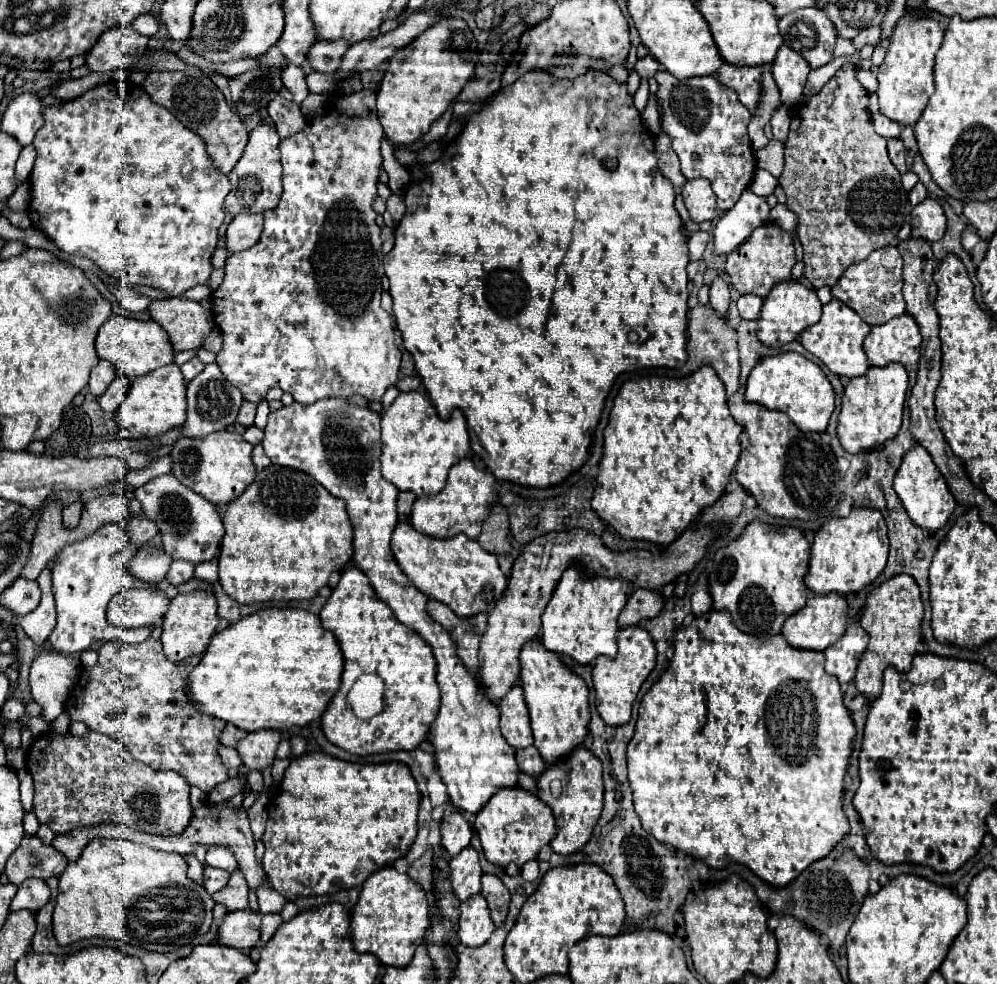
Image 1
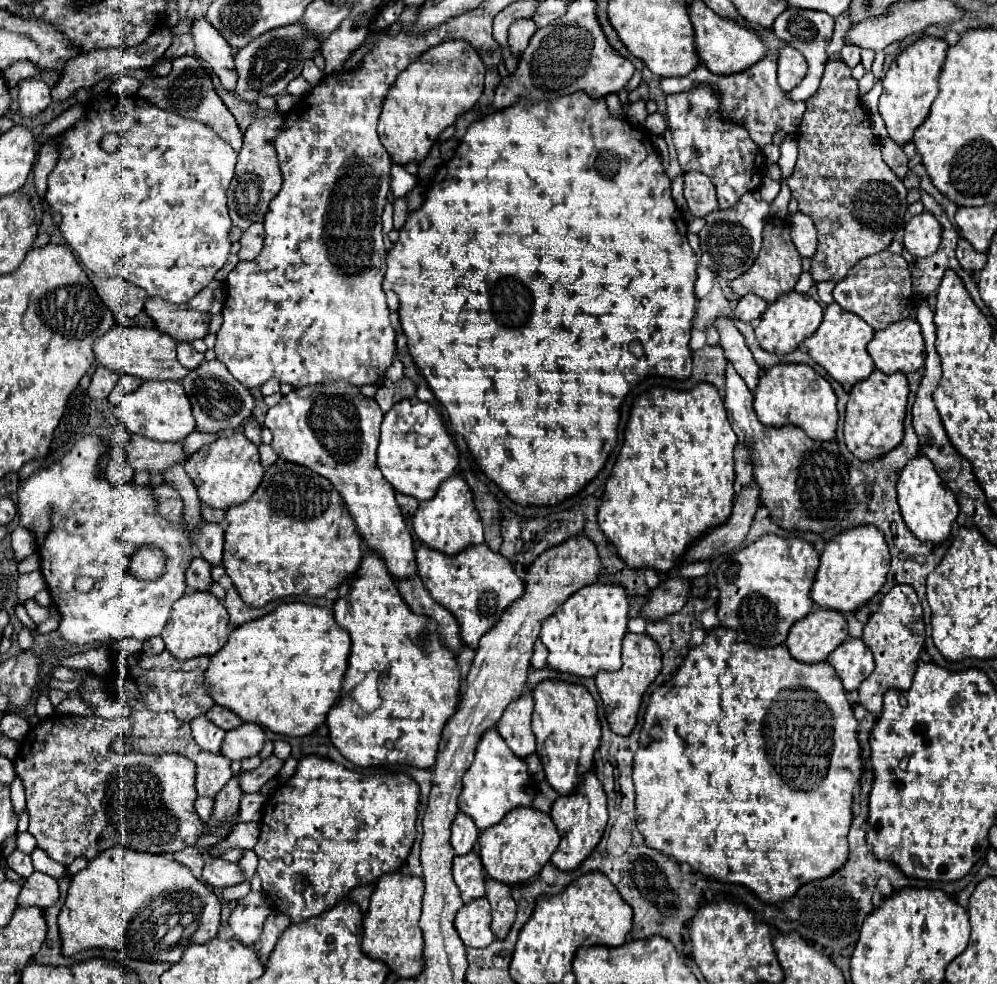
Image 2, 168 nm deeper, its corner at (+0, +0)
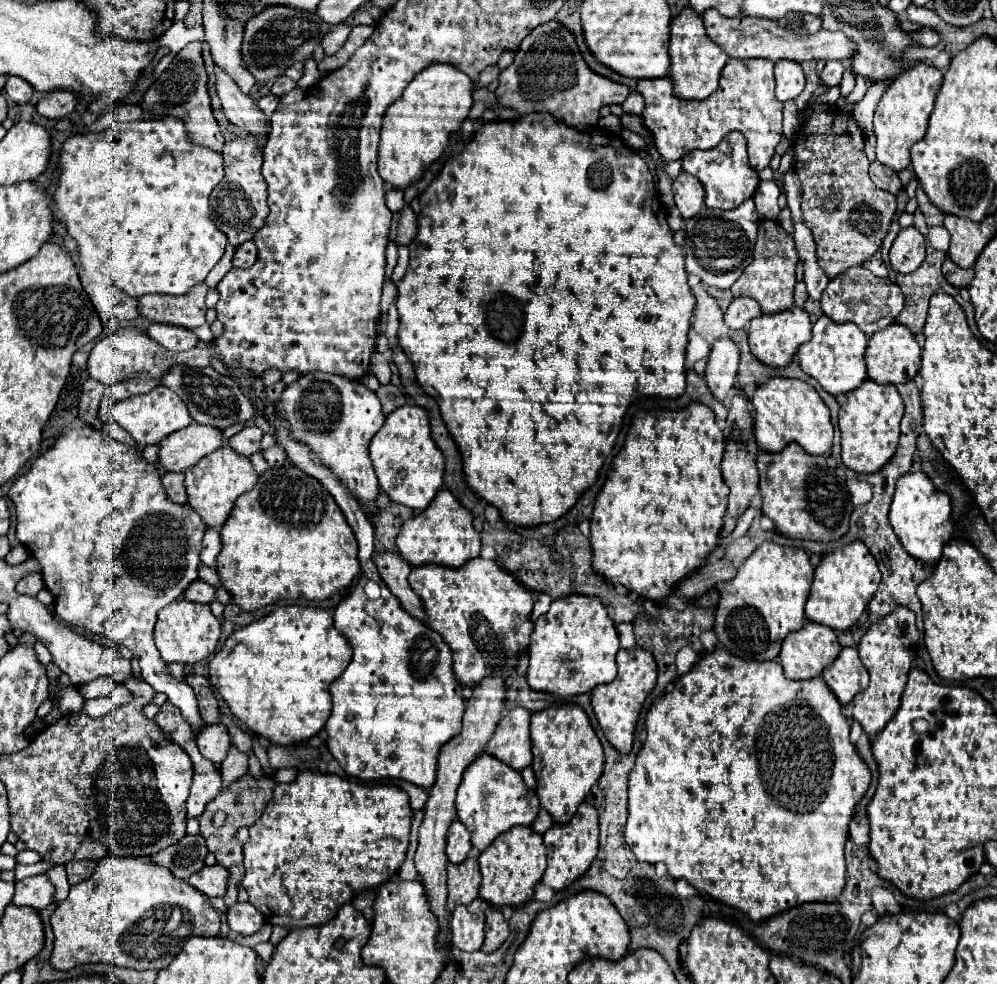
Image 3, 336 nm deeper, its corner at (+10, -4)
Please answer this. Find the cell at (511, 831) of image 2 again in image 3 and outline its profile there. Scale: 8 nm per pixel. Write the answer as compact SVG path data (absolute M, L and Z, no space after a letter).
M512 828L496 838L488 850L478 856L482 884L480 884L480 898L486 900L494 908L504 906L520 906L532 900L534 888L540 882L546 870L546 846L542 836L536 834L532 828Z

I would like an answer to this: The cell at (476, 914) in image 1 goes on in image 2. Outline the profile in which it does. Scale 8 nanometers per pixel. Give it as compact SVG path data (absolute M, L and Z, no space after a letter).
M484 896L476 898L460 908L460 912L456 914L454 926L456 926L464 946L486 948L494 940L494 934L490 930L490 920L492 920L490 912L492 912L490 902Z

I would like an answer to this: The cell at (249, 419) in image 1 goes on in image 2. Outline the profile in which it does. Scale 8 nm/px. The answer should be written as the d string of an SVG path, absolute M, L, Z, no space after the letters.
M248 418L246 426L244 426L244 434L250 442L254 444L260 444L260 424L254 420L254 418Z

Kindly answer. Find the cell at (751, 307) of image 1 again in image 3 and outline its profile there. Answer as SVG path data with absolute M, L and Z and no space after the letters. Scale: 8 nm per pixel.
M740 296L740 298L734 298L728 306L728 310L724 312L724 322L734 328L734 330L746 330L750 320L760 316L762 310L758 306L758 302L754 298L748 298L748 296Z

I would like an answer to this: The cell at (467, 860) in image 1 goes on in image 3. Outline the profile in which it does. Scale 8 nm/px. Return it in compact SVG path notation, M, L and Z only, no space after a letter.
M466 858L462 864L448 864L448 912L452 912L458 904L470 904L476 900L478 888L480 866L476 858Z

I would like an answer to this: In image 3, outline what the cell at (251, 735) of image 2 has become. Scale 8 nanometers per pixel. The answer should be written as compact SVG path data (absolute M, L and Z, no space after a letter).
M206 724L196 736L196 744L204 758L212 762L222 762L230 746L230 734L222 724Z

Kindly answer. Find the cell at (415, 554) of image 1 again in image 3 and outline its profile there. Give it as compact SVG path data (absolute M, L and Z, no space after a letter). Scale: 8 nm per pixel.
M474 558L460 568L446 568L436 564L414 568L408 576L408 582L422 600L426 612L426 624L432 630L436 630L450 646L454 662L452 670L464 686L476 688L486 676L498 676L506 682L510 676L516 674L518 658L530 646L534 620L532 620L532 594L520 580L516 580L514 574L500 570L500 566L494 560Z

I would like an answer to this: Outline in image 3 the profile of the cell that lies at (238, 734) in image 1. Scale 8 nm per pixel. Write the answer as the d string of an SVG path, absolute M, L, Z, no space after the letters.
M188 676L186 682L194 688L196 692L196 698L198 698L198 710L200 710L200 716L206 724L218 724L220 722L220 716L218 716L218 700L214 696L214 690L210 686L210 682L204 678L204 676Z

